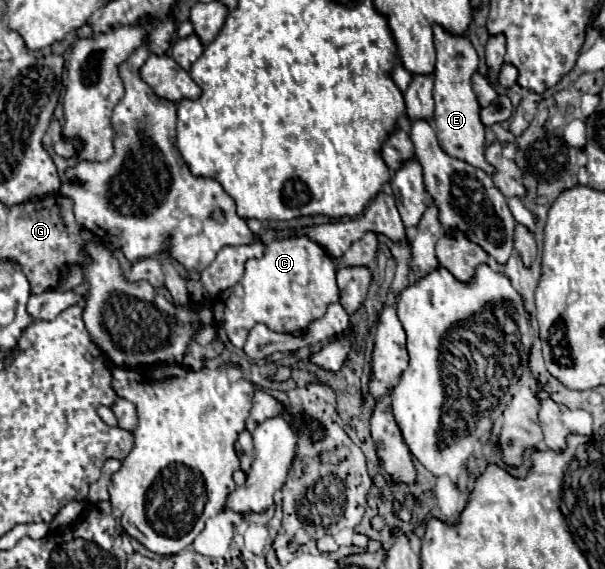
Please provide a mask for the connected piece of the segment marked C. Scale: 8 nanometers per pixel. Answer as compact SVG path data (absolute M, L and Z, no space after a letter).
M276 230L262 232L260 240L266 244L264 256L260 260L248 260L242 280L236 286L218 294L218 298L214 300L212 310L214 310L216 326L226 330L230 342L236 348L244 346L244 338L250 332L250 326L254 326L254 322L262 322L274 332L294 332L294 330L306 328L310 322L322 318L322 314L326 314L328 304L338 302L338 298L340 298L338 286L336 286L336 266L334 266L332 258L326 254L326 250L306 236L278 240L276 234L278 234Z

